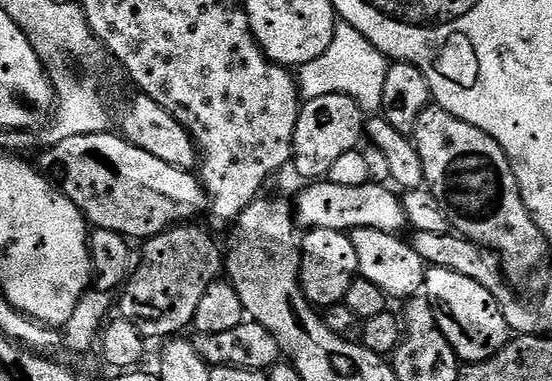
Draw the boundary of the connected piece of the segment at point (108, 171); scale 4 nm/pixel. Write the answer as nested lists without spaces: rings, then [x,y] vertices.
[[[115,131],[66,138],[43,150],[45,152],[38,159],[40,171],[54,178],[60,191],[66,198],[70,198],[70,202],[74,202],[74,206],[78,206],[78,210],[93,229],[114,230],[129,241],[143,242],[162,234],[167,228],[195,221],[195,216],[205,211],[204,187],[191,171],[170,166],[170,162],[154,158],[154,154],[146,154],[146,150],[134,146]]]

